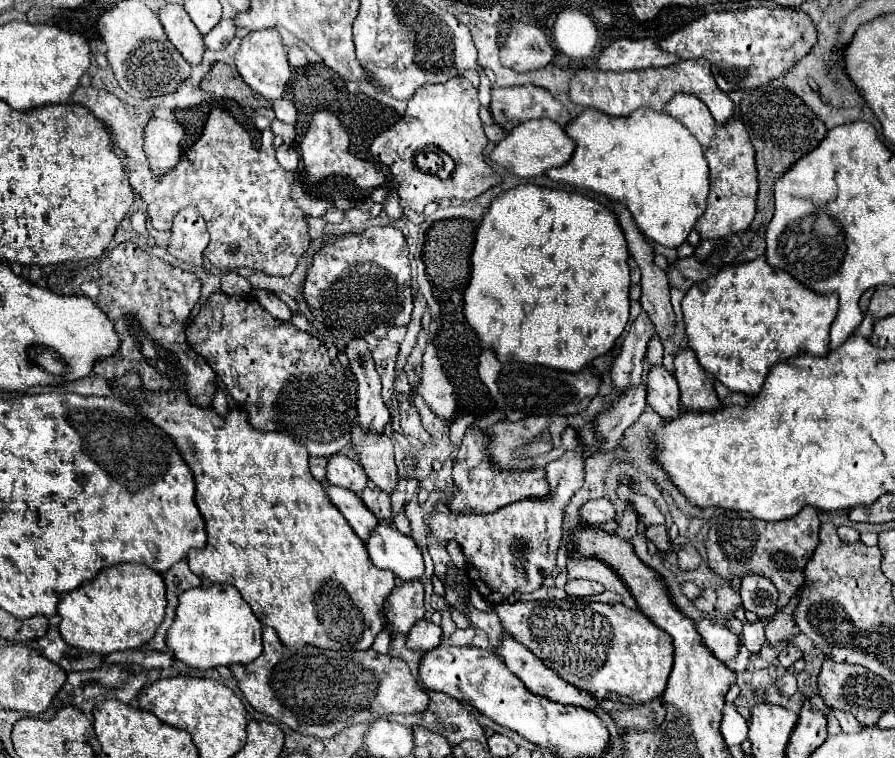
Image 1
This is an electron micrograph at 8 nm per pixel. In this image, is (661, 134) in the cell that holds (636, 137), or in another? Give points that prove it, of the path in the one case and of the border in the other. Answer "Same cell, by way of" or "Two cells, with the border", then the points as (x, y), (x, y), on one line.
Same cell, by way of (649, 137)

